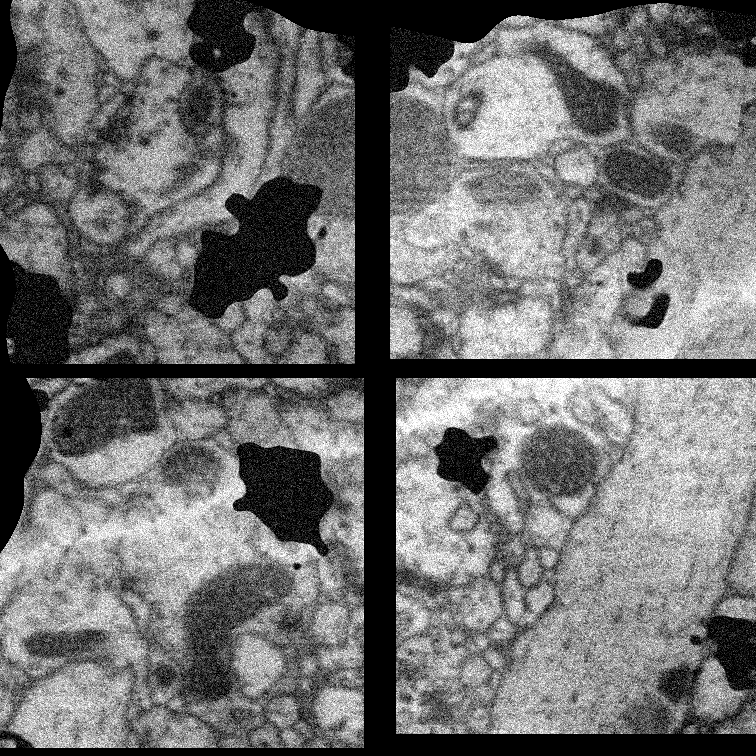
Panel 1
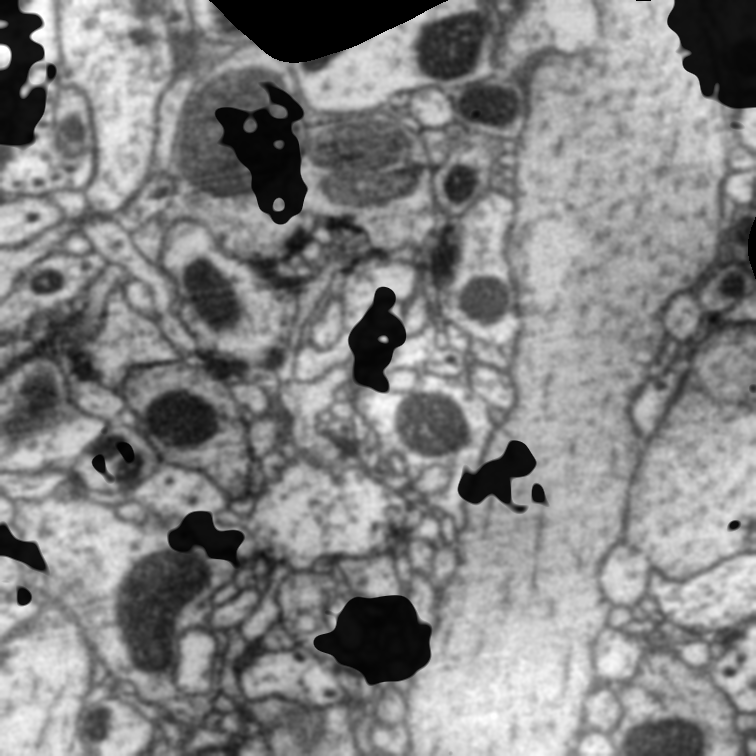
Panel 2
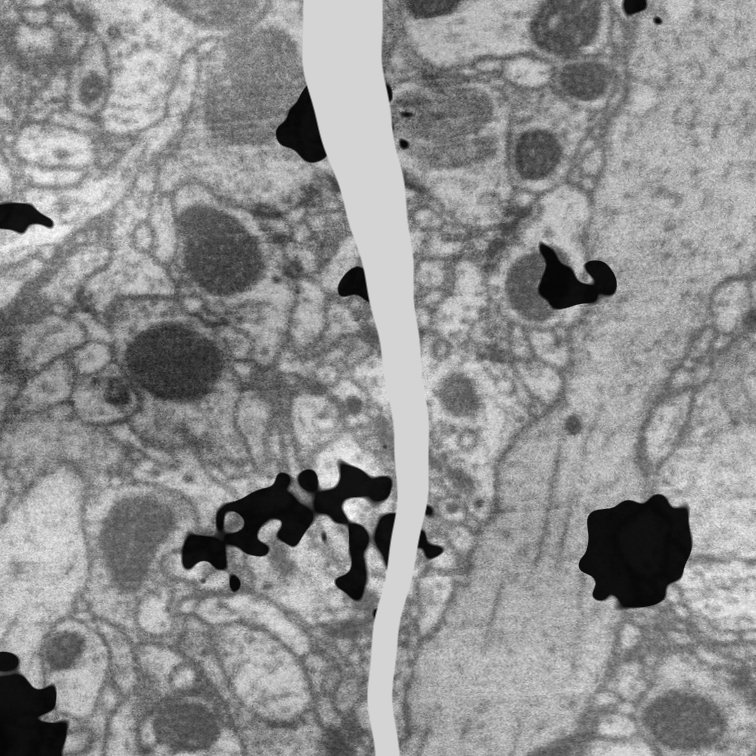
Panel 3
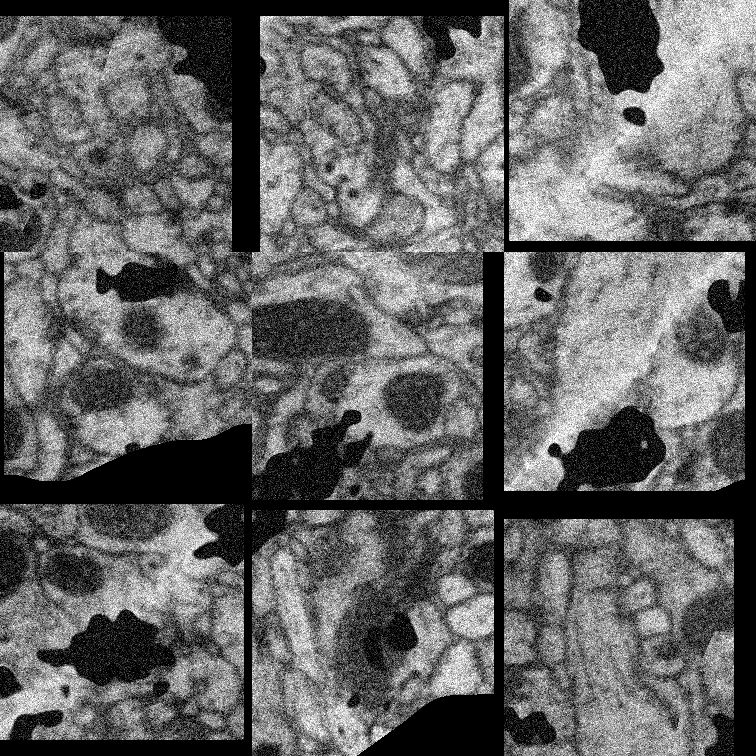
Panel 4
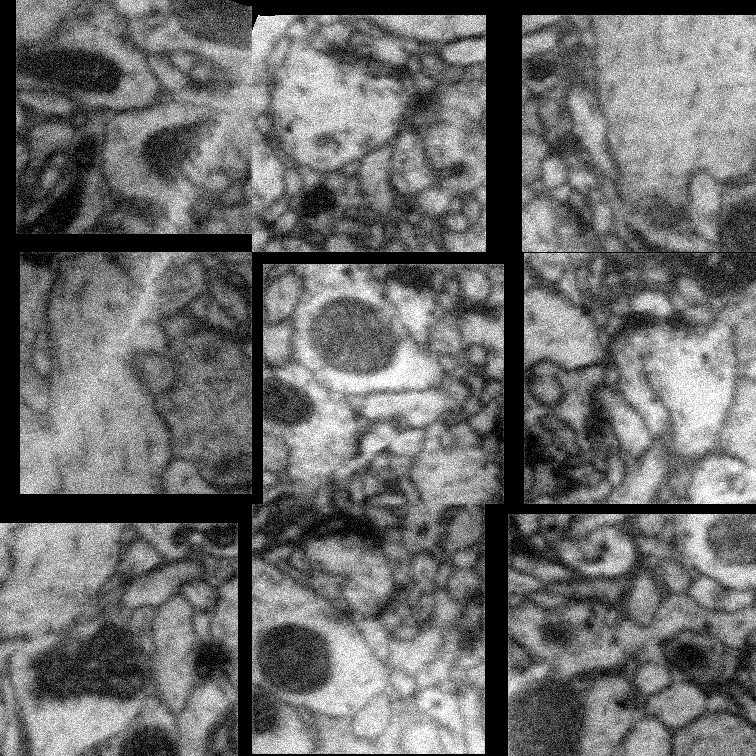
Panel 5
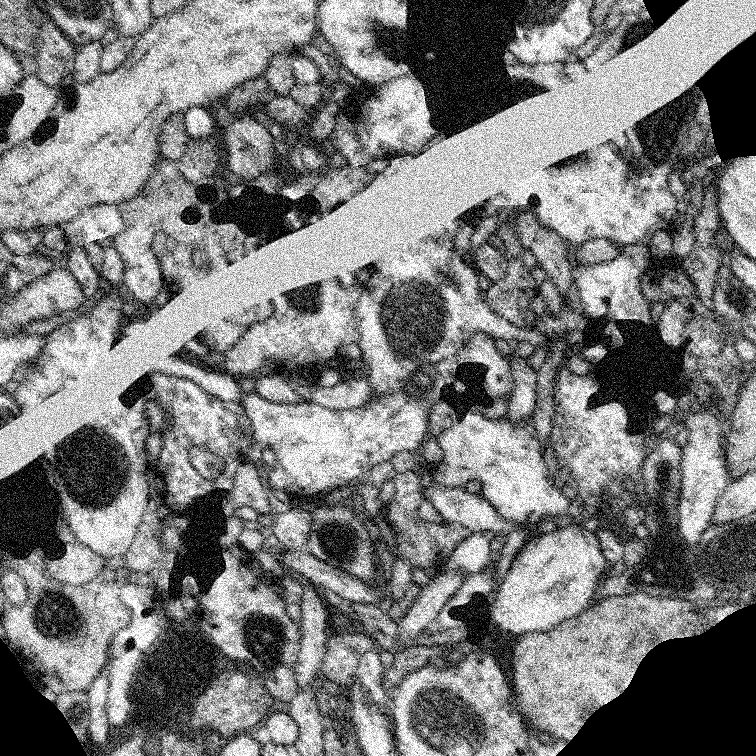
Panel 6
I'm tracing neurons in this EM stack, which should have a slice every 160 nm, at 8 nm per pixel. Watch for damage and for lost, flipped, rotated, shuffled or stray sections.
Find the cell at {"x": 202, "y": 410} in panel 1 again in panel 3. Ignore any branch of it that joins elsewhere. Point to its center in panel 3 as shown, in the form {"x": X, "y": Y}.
{"x": 40, "y": 343}

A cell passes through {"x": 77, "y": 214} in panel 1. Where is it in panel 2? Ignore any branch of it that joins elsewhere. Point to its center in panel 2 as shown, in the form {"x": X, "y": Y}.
{"x": 8, "y": 220}

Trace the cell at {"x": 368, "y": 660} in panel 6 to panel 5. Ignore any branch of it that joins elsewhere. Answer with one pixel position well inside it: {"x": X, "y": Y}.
{"x": 705, "y": 589}

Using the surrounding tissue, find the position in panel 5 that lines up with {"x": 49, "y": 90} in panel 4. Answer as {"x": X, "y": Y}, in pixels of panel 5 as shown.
{"x": 287, "y": 104}

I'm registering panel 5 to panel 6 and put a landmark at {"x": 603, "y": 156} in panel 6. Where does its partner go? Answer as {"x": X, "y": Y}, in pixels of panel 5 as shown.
{"x": 329, "y": 54}

